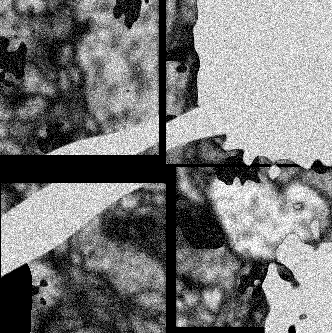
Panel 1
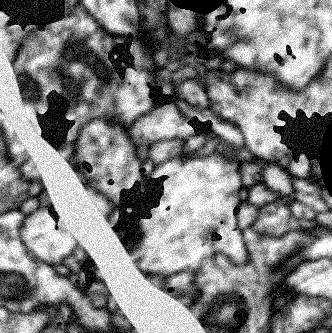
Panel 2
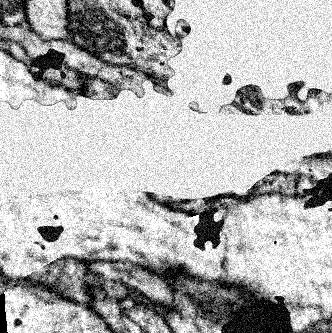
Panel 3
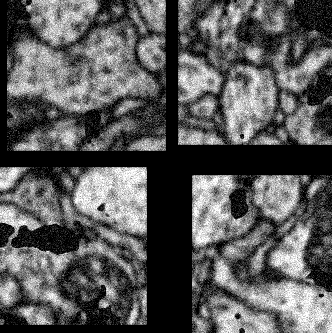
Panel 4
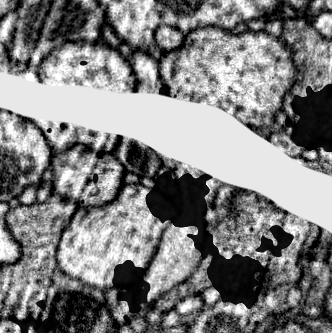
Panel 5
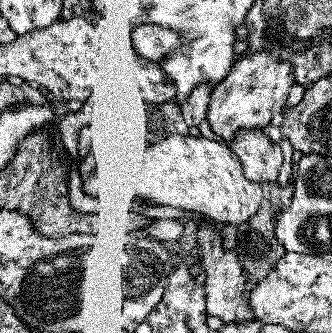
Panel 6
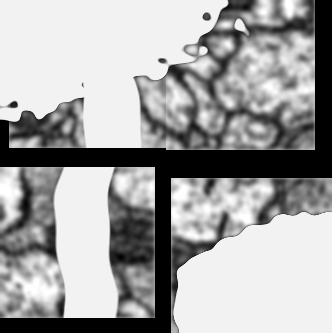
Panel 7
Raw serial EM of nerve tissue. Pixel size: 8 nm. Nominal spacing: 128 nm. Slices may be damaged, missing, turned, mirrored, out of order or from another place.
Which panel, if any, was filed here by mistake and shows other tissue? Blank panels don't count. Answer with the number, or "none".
3

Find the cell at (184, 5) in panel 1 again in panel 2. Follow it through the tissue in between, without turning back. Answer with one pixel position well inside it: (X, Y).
(165, 151)

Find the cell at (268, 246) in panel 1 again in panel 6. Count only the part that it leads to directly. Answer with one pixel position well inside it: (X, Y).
(208, 175)

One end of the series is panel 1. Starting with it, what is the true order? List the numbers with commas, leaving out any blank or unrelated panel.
1, 5, 7, 6, 4, 2

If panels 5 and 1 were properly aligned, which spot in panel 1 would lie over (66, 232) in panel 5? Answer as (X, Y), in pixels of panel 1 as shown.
(311, 203)

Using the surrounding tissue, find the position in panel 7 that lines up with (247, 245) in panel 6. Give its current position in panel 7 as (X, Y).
(146, 232)

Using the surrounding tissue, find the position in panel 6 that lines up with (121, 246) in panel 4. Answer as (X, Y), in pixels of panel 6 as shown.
(168, 226)

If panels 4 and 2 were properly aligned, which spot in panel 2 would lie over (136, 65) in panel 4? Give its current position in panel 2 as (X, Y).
(212, 99)

